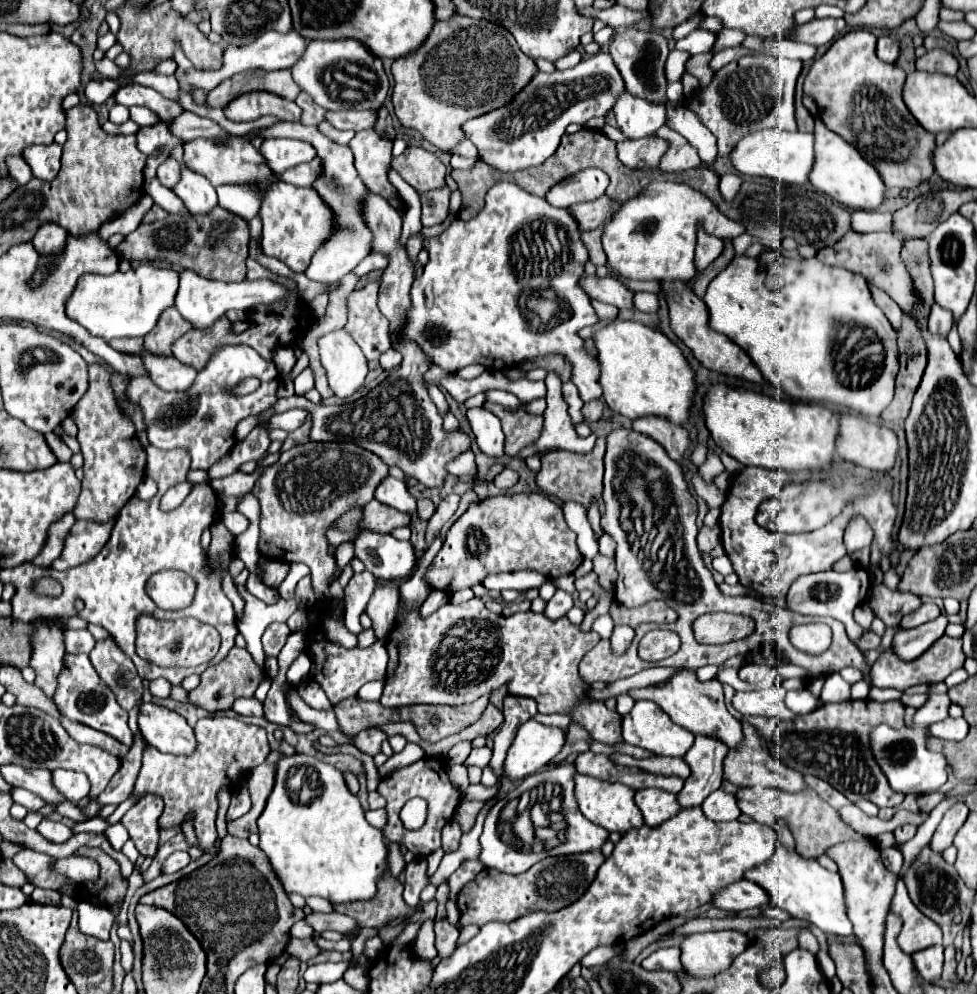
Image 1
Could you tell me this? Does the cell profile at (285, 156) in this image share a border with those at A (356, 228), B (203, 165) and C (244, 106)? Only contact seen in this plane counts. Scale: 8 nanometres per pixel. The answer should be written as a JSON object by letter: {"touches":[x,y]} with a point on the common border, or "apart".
{"A":{"touches":[295,139]},"B":{"touches":[265,162]},"C":"apart"}

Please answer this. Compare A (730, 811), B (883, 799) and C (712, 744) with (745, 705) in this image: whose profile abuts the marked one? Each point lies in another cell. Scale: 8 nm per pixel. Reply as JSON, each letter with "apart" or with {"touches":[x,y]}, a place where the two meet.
{"A":"apart","B":{"touches":[770,716]},"C":"apart"}

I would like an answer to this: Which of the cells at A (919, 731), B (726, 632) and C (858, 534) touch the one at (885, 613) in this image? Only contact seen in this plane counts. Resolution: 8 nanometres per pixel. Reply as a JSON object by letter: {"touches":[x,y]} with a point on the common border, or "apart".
{"A":"apart","B":"apart","C":"apart"}

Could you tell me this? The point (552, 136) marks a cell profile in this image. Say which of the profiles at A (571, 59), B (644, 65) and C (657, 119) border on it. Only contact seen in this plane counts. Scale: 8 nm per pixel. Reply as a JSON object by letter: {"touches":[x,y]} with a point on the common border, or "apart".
{"A":{"touches":[570,67]},"B":{"touches":[617,69]},"C":{"touches":[615,99]}}

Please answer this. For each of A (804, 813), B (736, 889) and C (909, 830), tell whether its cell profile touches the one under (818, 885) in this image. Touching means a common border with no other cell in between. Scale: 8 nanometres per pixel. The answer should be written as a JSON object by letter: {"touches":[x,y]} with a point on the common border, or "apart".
{"A":{"touches":[805,857]},"B":{"touches":[757,885]},"C":"apart"}

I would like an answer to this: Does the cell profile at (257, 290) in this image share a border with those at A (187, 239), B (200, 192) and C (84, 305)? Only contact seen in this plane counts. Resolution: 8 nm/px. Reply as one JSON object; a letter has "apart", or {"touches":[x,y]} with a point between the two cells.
{"A":{"touches":[213,279]},"B":"apart","C":{"touches":[177,289]}}

